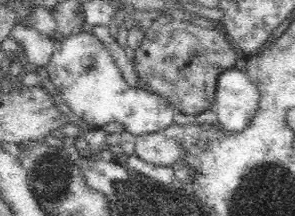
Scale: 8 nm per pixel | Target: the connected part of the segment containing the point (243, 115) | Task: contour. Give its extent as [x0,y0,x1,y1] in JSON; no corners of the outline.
[211,69,260,133]

